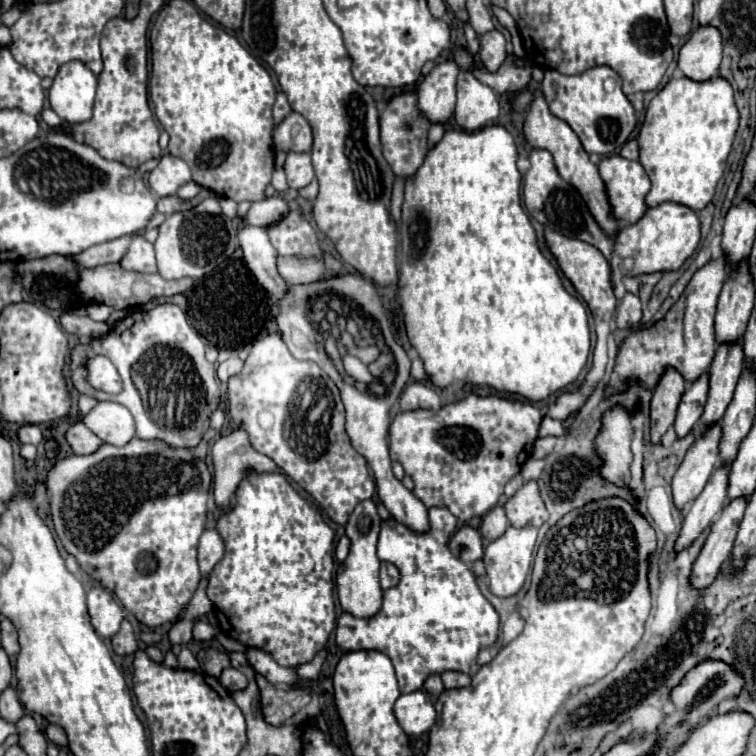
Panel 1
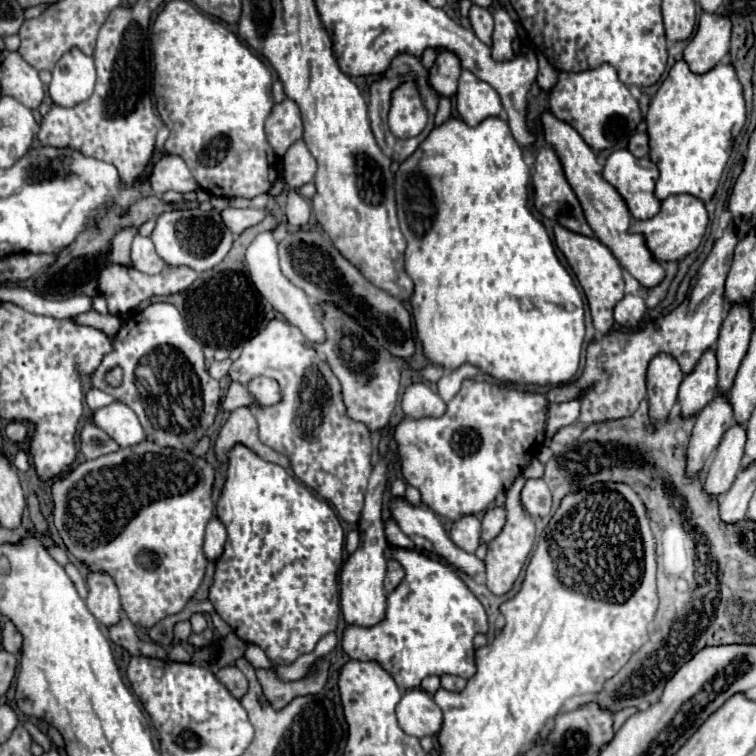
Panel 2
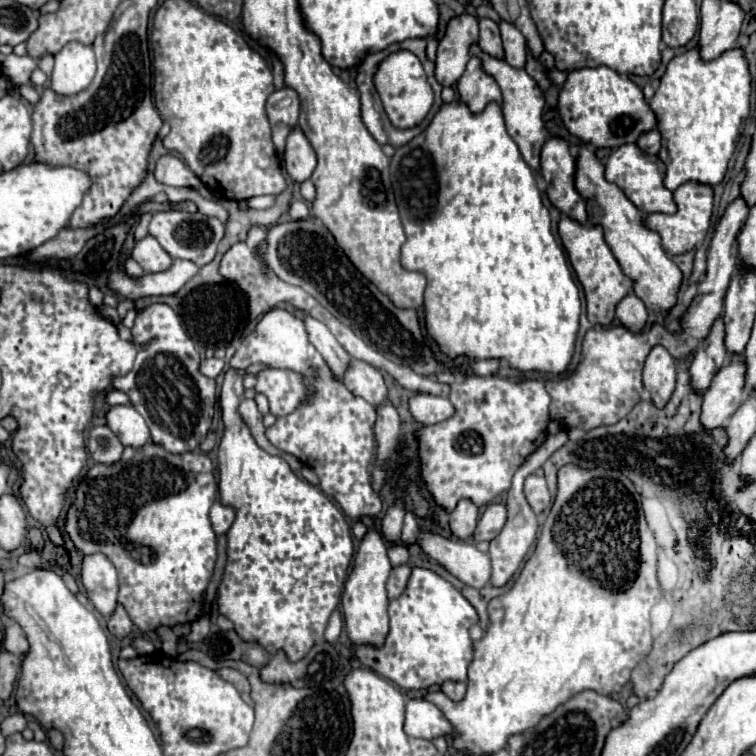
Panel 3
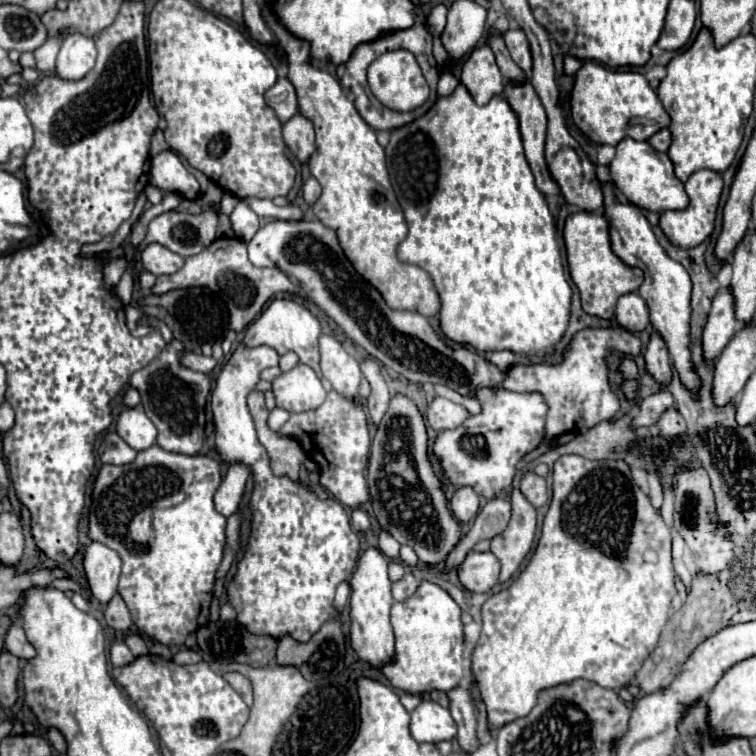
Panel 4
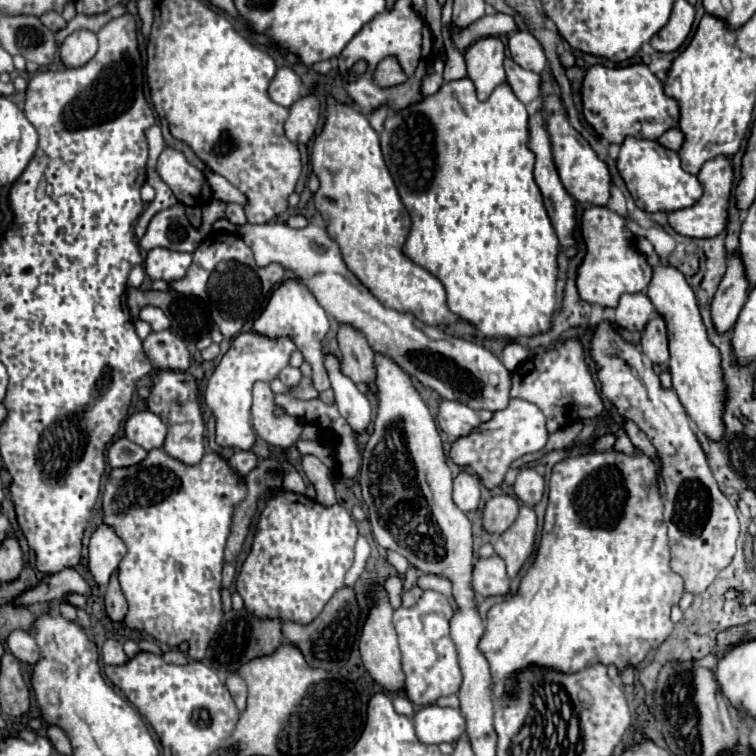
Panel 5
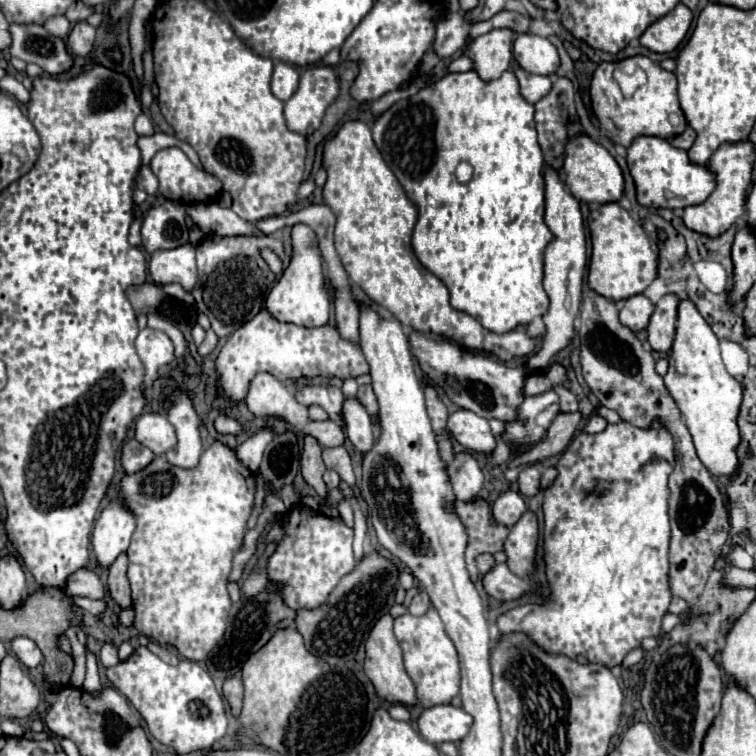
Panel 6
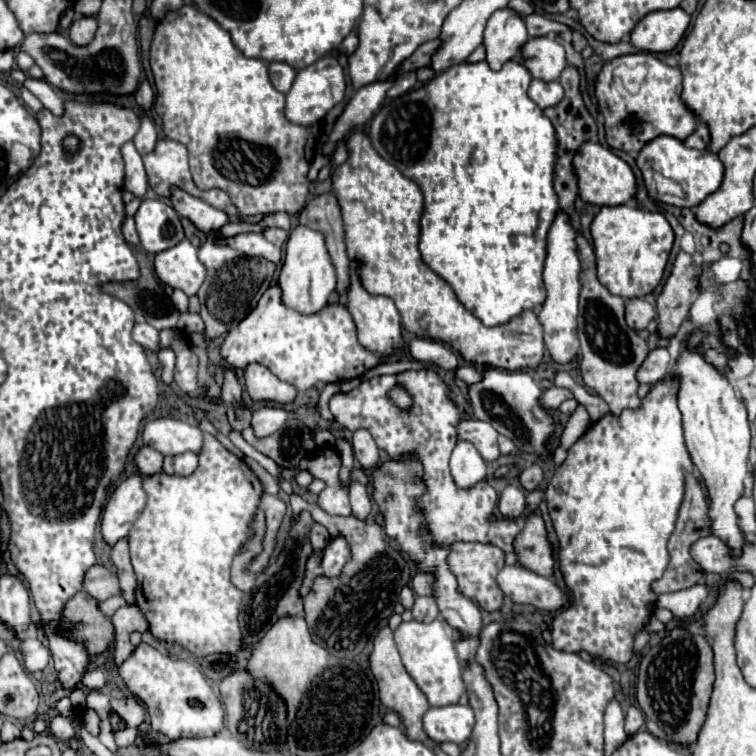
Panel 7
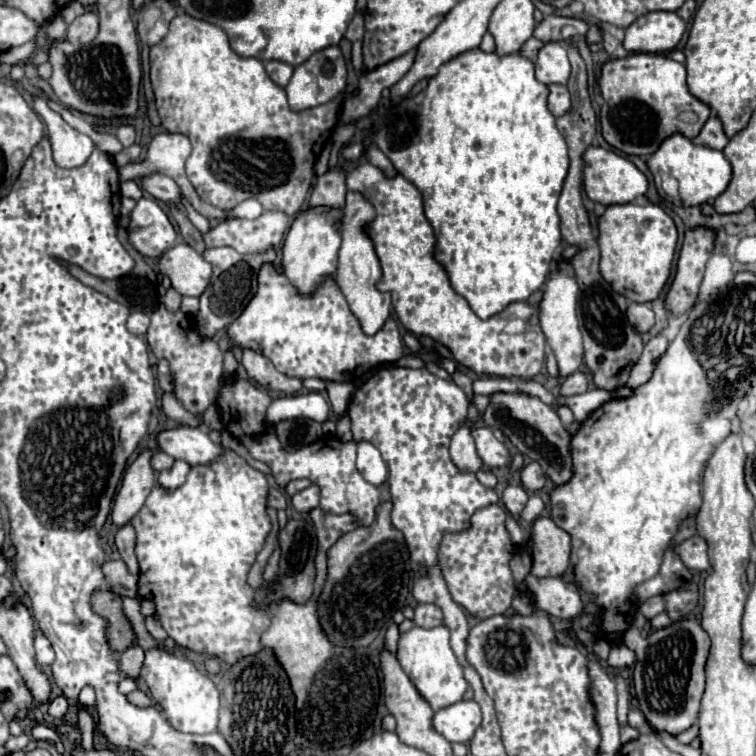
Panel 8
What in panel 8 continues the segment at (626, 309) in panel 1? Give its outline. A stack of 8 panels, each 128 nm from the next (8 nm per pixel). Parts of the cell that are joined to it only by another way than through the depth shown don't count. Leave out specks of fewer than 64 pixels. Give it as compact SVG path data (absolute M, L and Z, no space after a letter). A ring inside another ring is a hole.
M632 302L628 306L628 320L630 324L642 334L642 332L648 332L652 326L654 326L654 312L648 304L636 304Z

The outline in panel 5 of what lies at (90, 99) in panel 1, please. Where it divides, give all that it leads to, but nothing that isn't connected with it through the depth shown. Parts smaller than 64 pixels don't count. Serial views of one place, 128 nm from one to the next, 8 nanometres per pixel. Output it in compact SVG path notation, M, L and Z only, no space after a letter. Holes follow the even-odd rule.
M90 30L72 32L60 46L60 58L68 68L84 66L98 50L96 34Z

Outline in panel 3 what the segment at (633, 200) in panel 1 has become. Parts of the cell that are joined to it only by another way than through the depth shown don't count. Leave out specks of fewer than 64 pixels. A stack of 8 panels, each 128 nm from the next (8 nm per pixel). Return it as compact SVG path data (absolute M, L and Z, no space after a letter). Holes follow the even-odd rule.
M638 144L620 146L618 150L610 154L608 164L606 164L606 180L614 182L638 210L648 212L648 214L652 212L674 214L676 212L674 194L672 190L664 186L664 176L666 176L666 168L662 166L660 158L646 154L642 148L638 148Z

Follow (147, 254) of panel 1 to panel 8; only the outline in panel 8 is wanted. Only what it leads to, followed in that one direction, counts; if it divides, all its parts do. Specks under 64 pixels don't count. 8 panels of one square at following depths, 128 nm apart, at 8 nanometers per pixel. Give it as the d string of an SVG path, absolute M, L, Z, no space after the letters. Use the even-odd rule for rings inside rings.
M180 242L160 258L160 272L166 274L172 286L182 296L200 296L212 276L212 264L188 244Z

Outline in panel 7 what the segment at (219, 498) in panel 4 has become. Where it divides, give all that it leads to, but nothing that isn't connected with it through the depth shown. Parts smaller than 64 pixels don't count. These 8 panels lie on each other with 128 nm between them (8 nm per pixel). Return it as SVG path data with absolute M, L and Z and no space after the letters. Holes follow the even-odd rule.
M264 406L252 414L252 428L254 428L256 436L260 436L260 438L270 436L282 428L282 424L288 420L288 416L290 416L290 412L284 408Z

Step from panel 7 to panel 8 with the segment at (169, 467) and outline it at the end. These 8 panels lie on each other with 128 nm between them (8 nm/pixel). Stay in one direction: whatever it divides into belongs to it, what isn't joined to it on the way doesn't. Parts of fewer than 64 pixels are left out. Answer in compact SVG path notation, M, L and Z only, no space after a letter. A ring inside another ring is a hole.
M176 460L170 470L164 470L164 472L158 474L158 482L160 482L162 488L174 490L174 488L178 488L180 484L184 484L188 470L190 470L190 464L186 464L184 460Z

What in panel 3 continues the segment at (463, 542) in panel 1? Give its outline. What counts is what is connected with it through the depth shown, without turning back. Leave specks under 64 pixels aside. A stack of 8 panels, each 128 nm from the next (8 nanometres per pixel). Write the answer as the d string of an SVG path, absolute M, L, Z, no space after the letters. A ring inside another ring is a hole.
M460 500L456 508L450 512L450 528L452 534L460 540L466 540L474 534L478 524L478 506L472 500Z

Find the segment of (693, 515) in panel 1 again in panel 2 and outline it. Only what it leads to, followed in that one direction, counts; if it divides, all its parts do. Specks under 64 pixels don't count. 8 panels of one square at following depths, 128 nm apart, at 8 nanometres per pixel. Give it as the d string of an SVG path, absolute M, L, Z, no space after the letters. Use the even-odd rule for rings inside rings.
M734 424L732 428L728 428L728 432L724 432L716 452L710 458L706 474L706 492L710 496L720 496L732 486L736 474L740 472L744 444L746 444L746 428L742 424Z

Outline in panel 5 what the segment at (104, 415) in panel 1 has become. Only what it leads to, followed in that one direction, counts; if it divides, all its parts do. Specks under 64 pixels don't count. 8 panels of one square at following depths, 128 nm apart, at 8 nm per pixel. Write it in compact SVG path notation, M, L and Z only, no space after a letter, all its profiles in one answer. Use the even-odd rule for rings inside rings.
M150 410L144 412L136 412L126 420L124 426L124 436L132 442L136 442L138 446L142 446L144 450L154 450L154 448L162 448L164 446L164 438L166 438L166 424L160 420L160 416L156 416Z

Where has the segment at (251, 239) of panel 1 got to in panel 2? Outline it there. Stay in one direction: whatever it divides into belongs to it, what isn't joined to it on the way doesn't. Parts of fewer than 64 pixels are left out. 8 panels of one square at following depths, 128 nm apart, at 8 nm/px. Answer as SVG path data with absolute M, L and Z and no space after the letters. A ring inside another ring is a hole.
M272 232L258 234L254 238L254 242L248 246L248 250L246 250L246 268L250 272L250 278L252 278L254 286L256 286L256 290L262 294L262 298L268 300L274 306L274 310L278 310L290 324L298 326L302 330L302 334L306 336L308 342L314 342L314 344L326 342L326 332L324 332L322 320L314 312L312 302L308 300L308 296L300 288L296 288L280 272L280 266L278 266L278 244L276 244Z

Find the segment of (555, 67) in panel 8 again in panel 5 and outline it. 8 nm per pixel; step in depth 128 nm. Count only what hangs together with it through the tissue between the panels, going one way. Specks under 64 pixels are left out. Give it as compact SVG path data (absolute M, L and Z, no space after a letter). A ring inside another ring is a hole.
M512 32L512 36L508 36L508 50L512 60L530 72L540 74L548 66L542 44L530 32Z

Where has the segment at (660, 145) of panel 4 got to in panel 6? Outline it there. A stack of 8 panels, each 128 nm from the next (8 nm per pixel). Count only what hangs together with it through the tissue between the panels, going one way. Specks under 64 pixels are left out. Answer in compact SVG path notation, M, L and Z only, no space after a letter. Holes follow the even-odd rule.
M688 126L680 136L674 136L674 138L670 140L670 144L676 146L676 148L682 148L682 150L688 150L688 148L694 144L694 140L696 140L696 132L690 130L690 126ZM690 138L692 138L692 142L690 142Z

